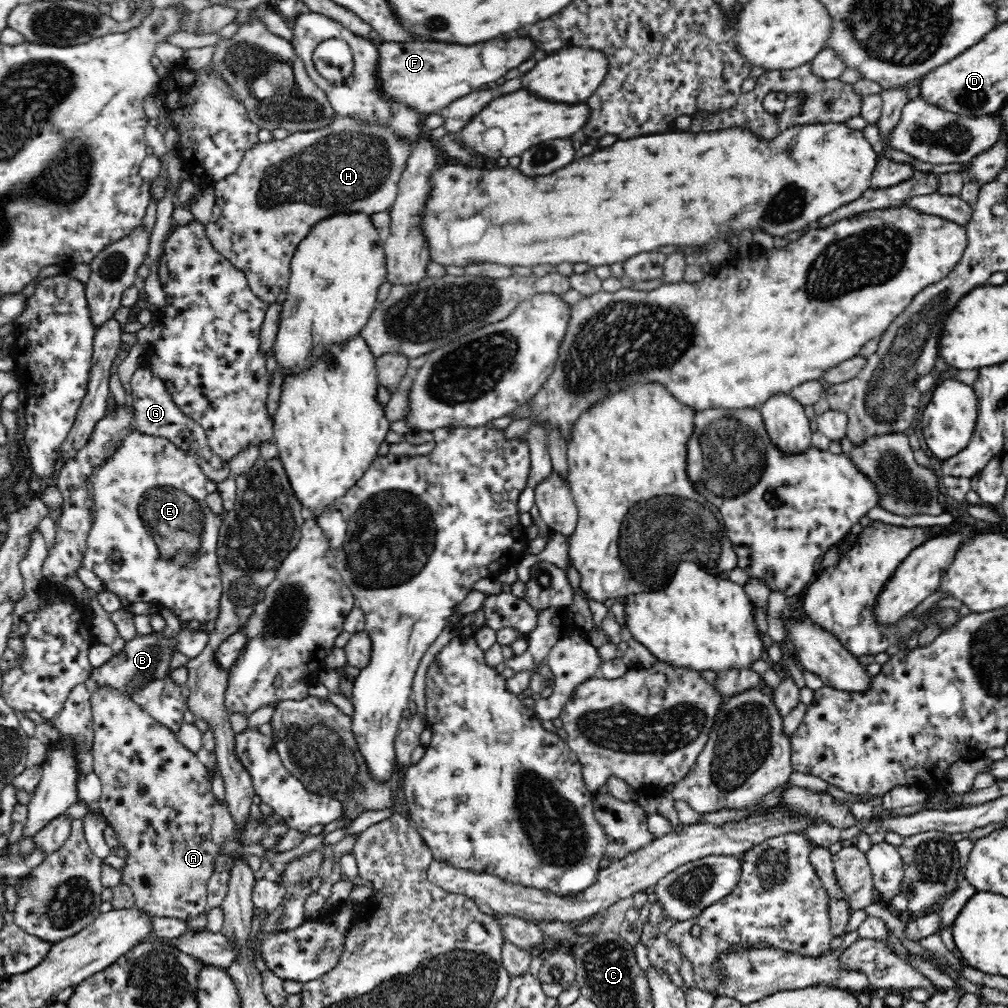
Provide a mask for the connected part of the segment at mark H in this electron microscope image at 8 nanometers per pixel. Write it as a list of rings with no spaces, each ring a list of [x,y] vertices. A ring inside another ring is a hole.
[[[334,112],[334,118],[322,126],[322,128],[298,131],[287,135],[282,140],[272,139],[270,142],[260,142],[250,146],[242,158],[240,167],[223,180],[211,182],[215,189],[215,202],[211,215],[210,223],[205,226],[206,235],[218,253],[223,254],[238,270],[242,270],[247,278],[247,283],[255,296],[258,296],[264,303],[281,304],[287,298],[289,289],[289,278],[291,273],[291,260],[296,252],[300,242],[310,234],[314,226],[321,220],[336,216],[349,215],[354,213],[362,213],[371,215],[374,213],[385,212],[388,206],[396,201],[398,195],[398,184],[402,182],[402,174],[406,172],[406,164],[408,164],[414,144],[411,144],[407,138],[399,136],[393,128],[381,122],[372,124],[370,122],[358,120],[353,116],[338,114]]]

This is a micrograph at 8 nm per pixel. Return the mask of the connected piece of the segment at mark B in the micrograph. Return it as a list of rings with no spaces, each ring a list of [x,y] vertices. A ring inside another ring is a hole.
[[[152,630],[152,634],[146,634],[146,636],[139,632],[136,633],[130,641],[126,642],[126,646],[118,655],[93,670],[88,684],[86,684],[86,691],[94,694],[98,690],[110,688],[131,699],[144,684],[154,682],[154,680],[164,680],[166,676],[169,676],[174,652],[180,651],[178,651],[178,641],[175,636],[166,637],[162,632],[163,630]]]

